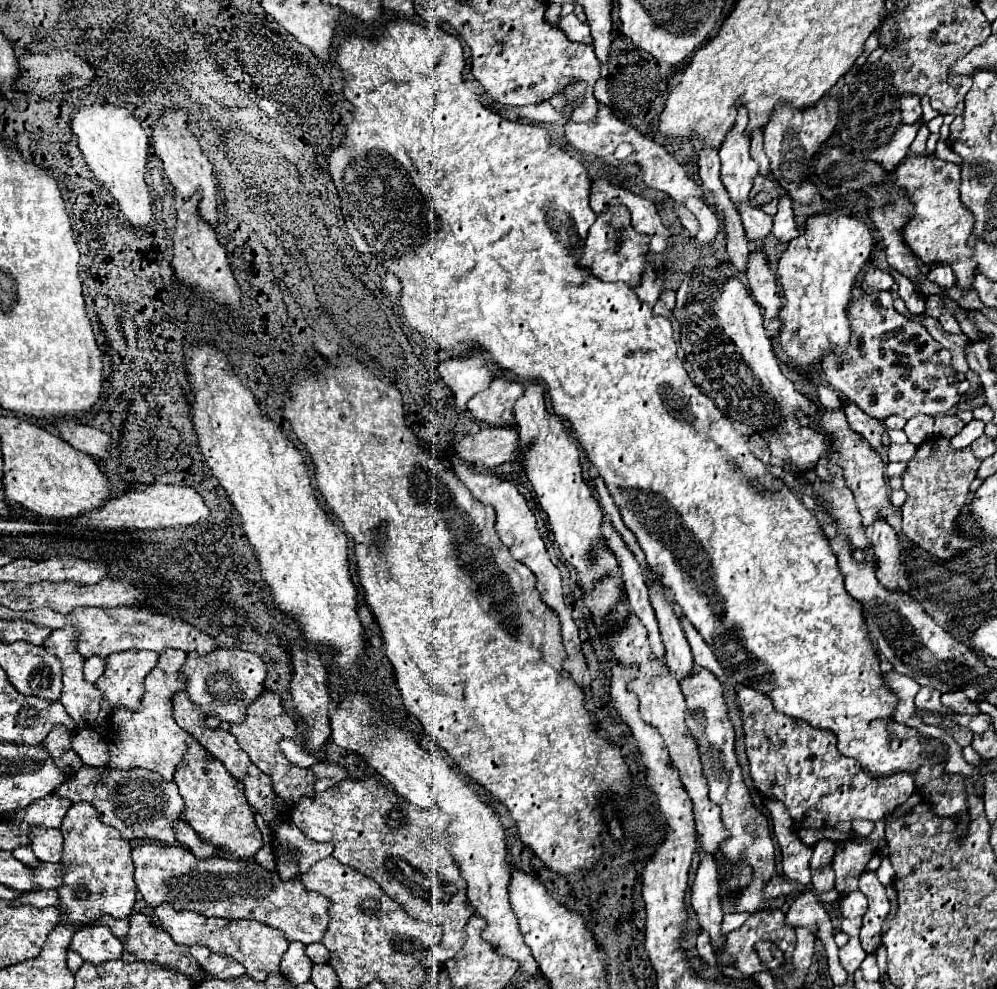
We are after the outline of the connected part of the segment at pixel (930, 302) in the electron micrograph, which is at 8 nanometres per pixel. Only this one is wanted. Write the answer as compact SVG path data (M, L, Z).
M928 296L928 298L926 298L926 314L932 316L934 320L940 318L942 308L944 308L944 300L942 300L940 296Z

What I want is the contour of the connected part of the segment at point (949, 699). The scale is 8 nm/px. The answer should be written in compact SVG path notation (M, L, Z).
M946 692L946 694L942 694L942 704L956 710L958 714L970 714L970 716L980 714L978 704L968 700L962 692Z

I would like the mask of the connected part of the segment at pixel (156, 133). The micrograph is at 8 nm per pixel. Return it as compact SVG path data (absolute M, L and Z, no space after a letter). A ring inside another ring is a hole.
M164 110L158 118L158 122L152 126L152 146L154 154L164 162L166 178L176 190L178 198L190 198L194 192L202 190L202 202L198 212L202 216L208 216L210 212L218 212L218 196L216 196L216 180L214 180L214 166L210 166L208 156L200 148L200 140L190 130L190 116L180 110Z

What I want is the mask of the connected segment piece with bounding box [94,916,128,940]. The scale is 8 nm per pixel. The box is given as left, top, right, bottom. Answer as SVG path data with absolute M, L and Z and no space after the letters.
M102 916L102 918L100 918L98 922L94 922L94 924L106 924L106 926L112 930L112 934L114 934L116 938L120 938L120 940L126 938L126 932L128 932L128 918L116 920L116 918L110 918L110 916Z

